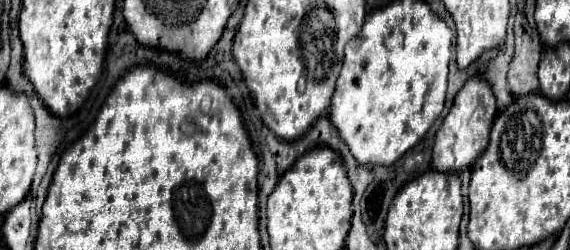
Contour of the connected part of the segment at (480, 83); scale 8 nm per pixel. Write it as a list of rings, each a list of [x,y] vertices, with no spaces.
[[[472,76],[458,92],[448,116],[444,118],[444,124],[436,132],[432,168],[440,172],[462,172],[464,168],[470,168],[488,146],[494,118],[496,118],[496,98],[492,94],[490,84],[484,78]]]

